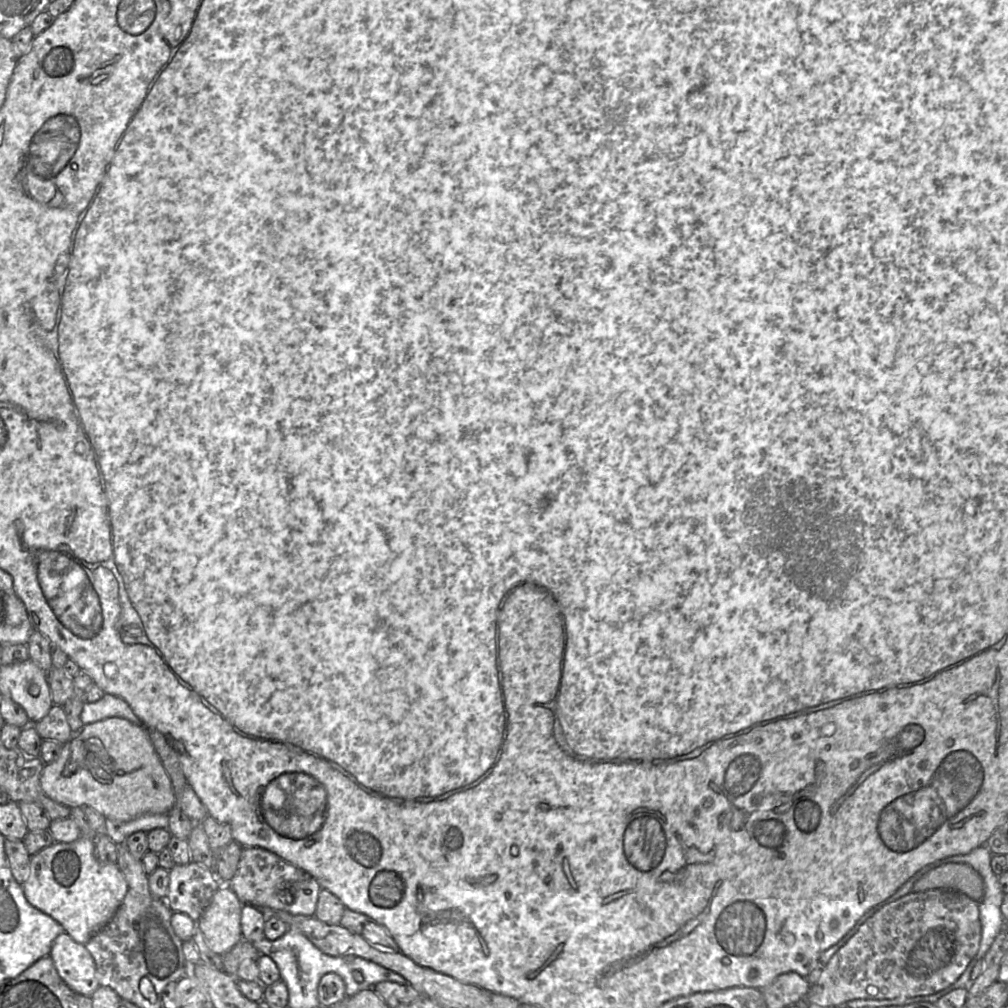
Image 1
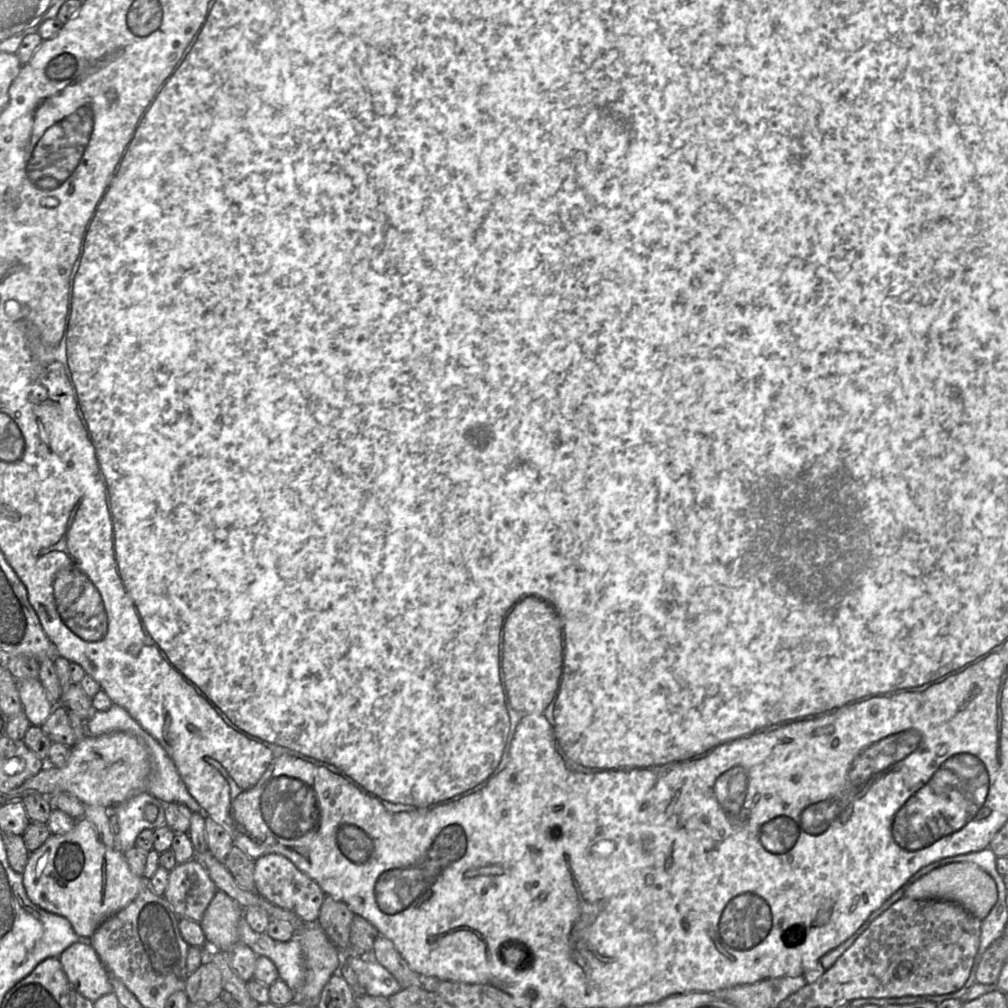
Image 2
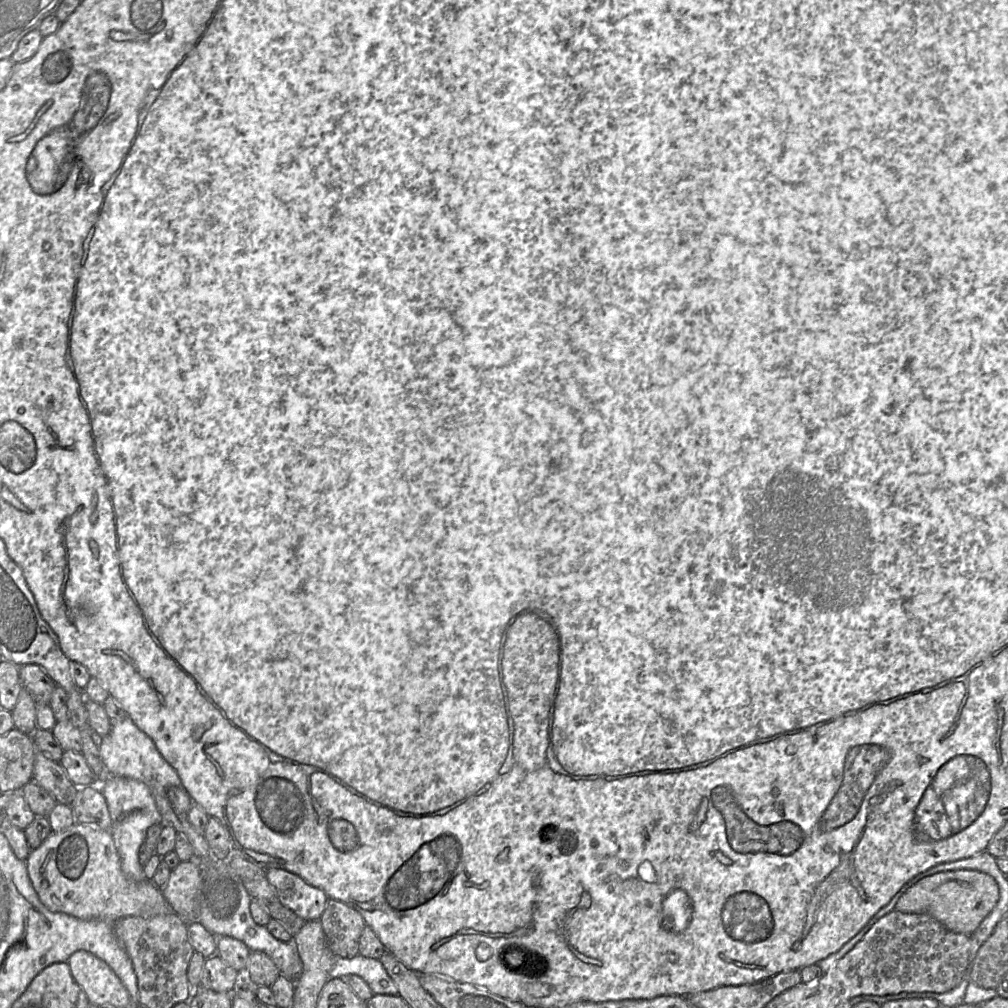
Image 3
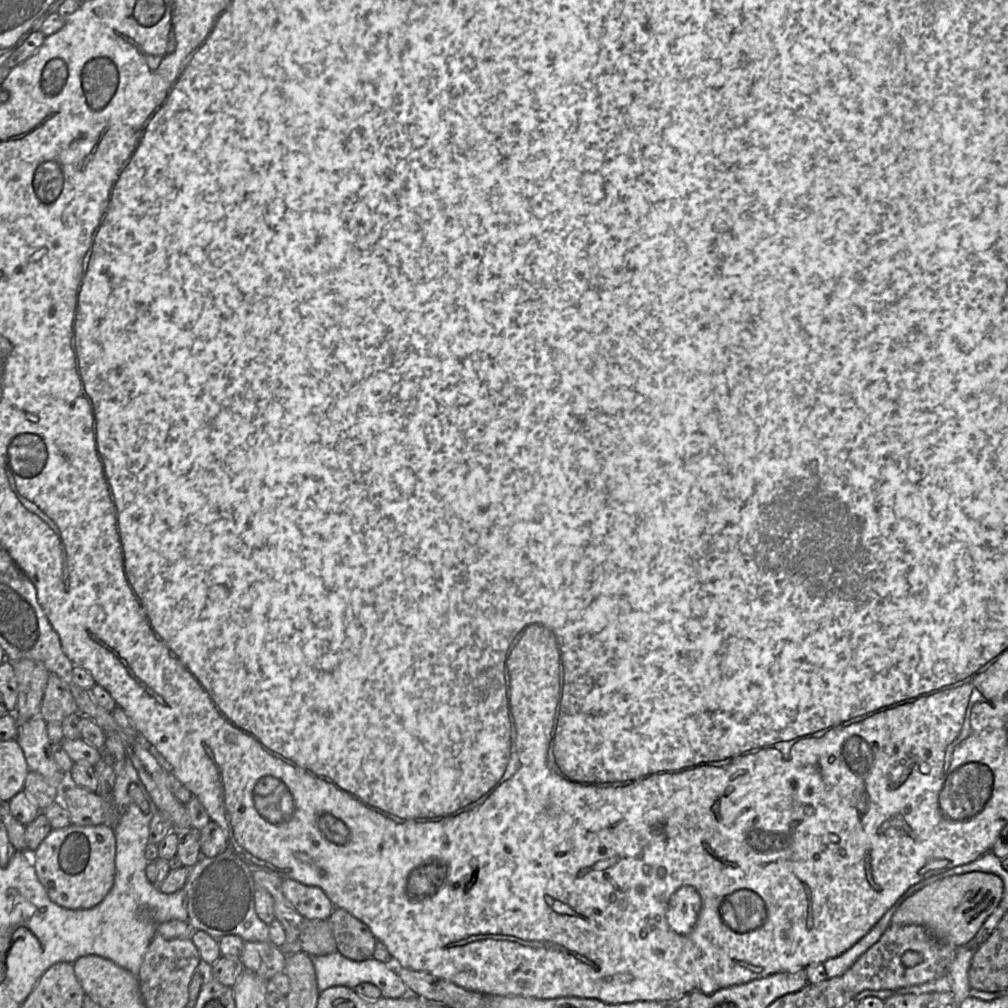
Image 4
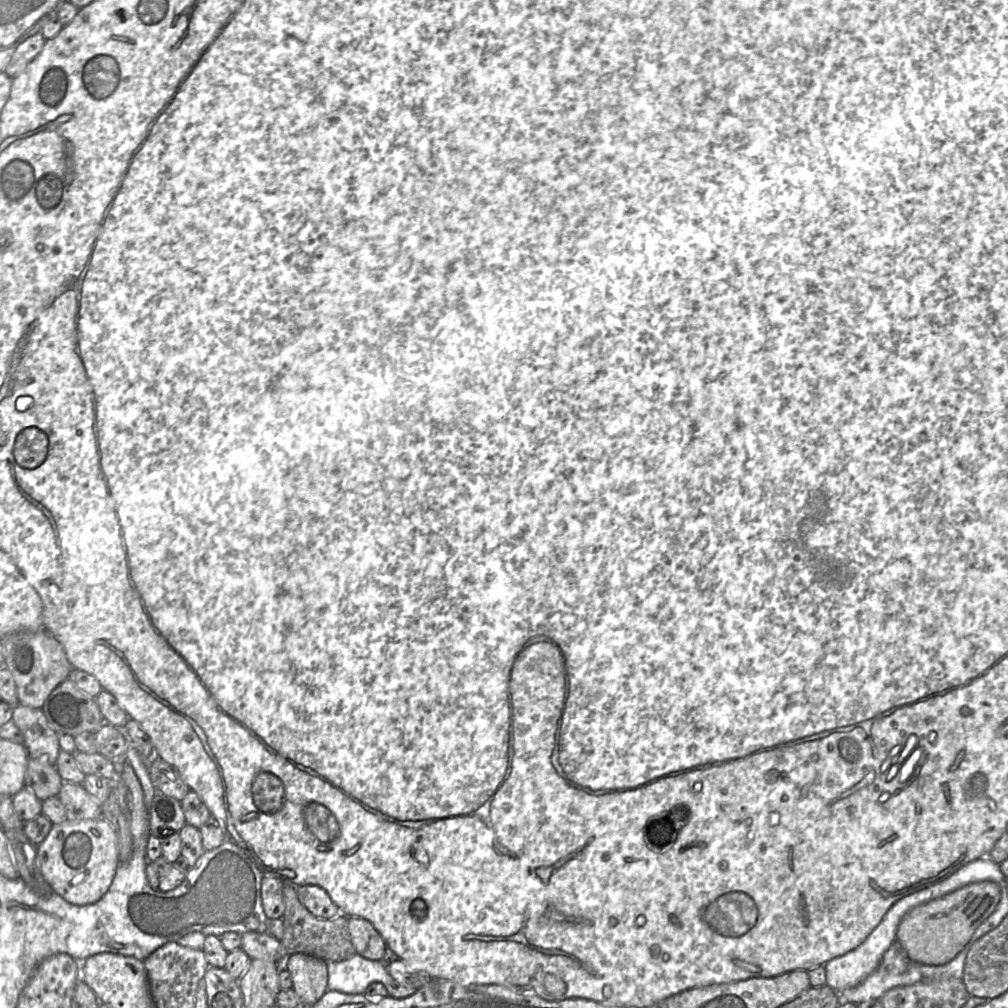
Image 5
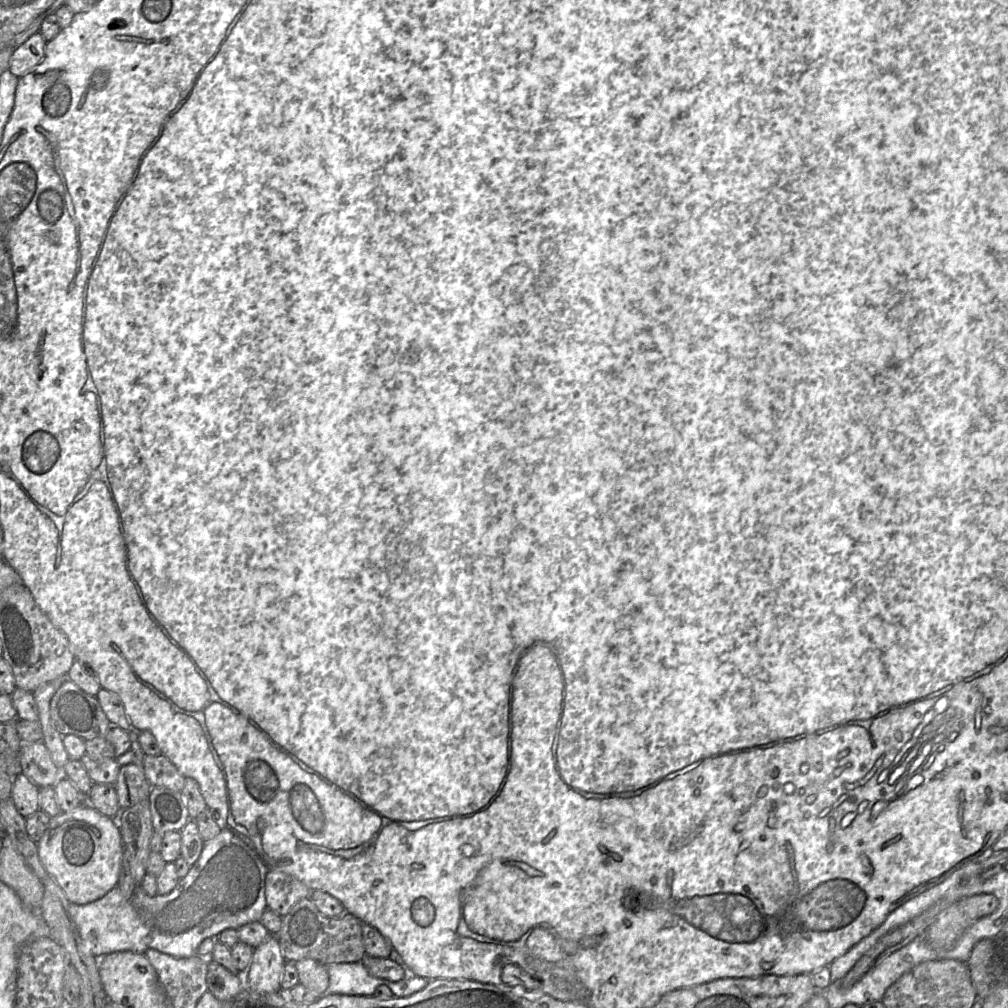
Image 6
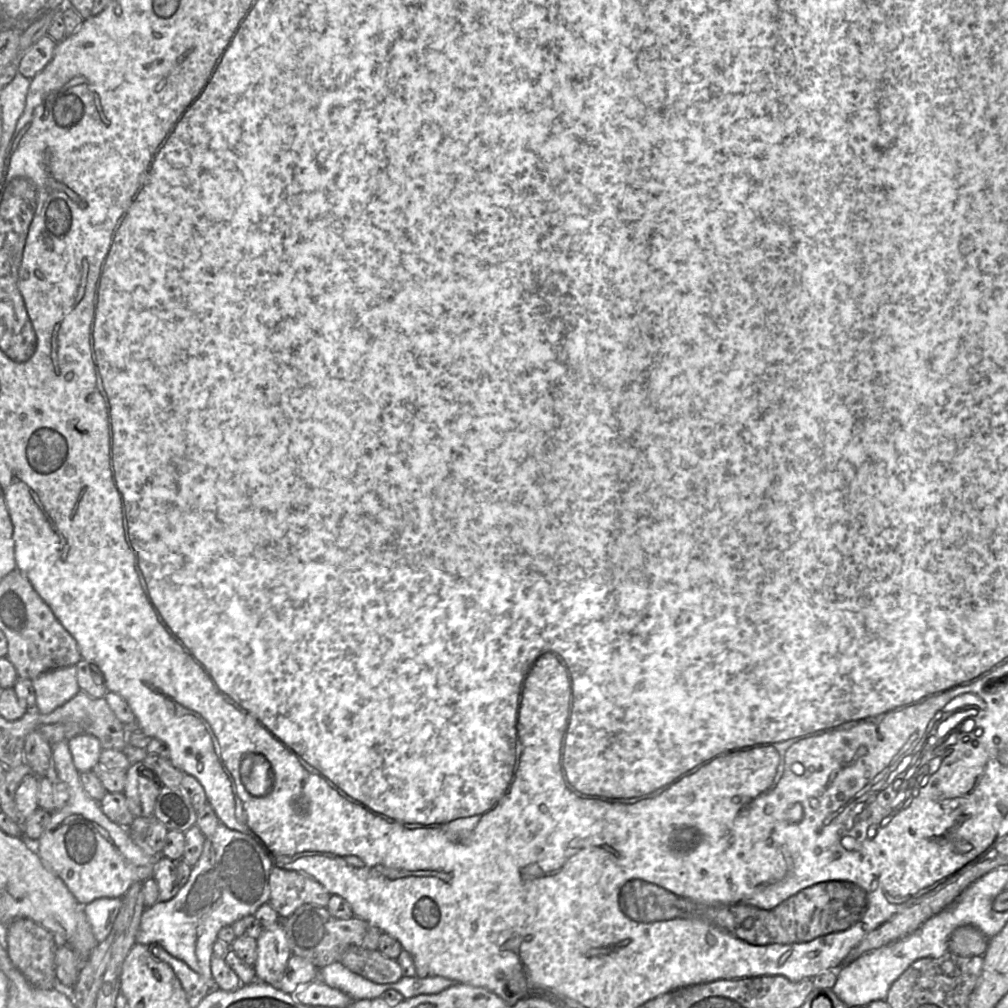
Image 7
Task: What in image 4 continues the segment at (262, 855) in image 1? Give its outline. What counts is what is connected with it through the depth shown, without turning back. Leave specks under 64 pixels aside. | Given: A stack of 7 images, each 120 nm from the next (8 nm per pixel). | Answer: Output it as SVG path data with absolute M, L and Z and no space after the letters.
M283 878L282 891L295 910L308 919L327 920L335 908L326 893L317 886Z

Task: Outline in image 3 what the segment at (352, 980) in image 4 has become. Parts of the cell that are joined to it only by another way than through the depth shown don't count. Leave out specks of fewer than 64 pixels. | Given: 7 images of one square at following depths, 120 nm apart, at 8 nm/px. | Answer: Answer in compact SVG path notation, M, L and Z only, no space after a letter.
M358 954L352 958L337 957L329 978L358 975L367 982L374 994L399 995L398 988L379 959Z

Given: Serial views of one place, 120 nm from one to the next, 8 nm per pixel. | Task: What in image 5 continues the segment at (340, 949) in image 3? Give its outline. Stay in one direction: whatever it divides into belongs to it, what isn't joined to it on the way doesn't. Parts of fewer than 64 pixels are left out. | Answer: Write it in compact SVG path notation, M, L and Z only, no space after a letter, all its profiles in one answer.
M348 917L348 930L358 955L369 960L383 960L387 944L370 921L361 917Z

